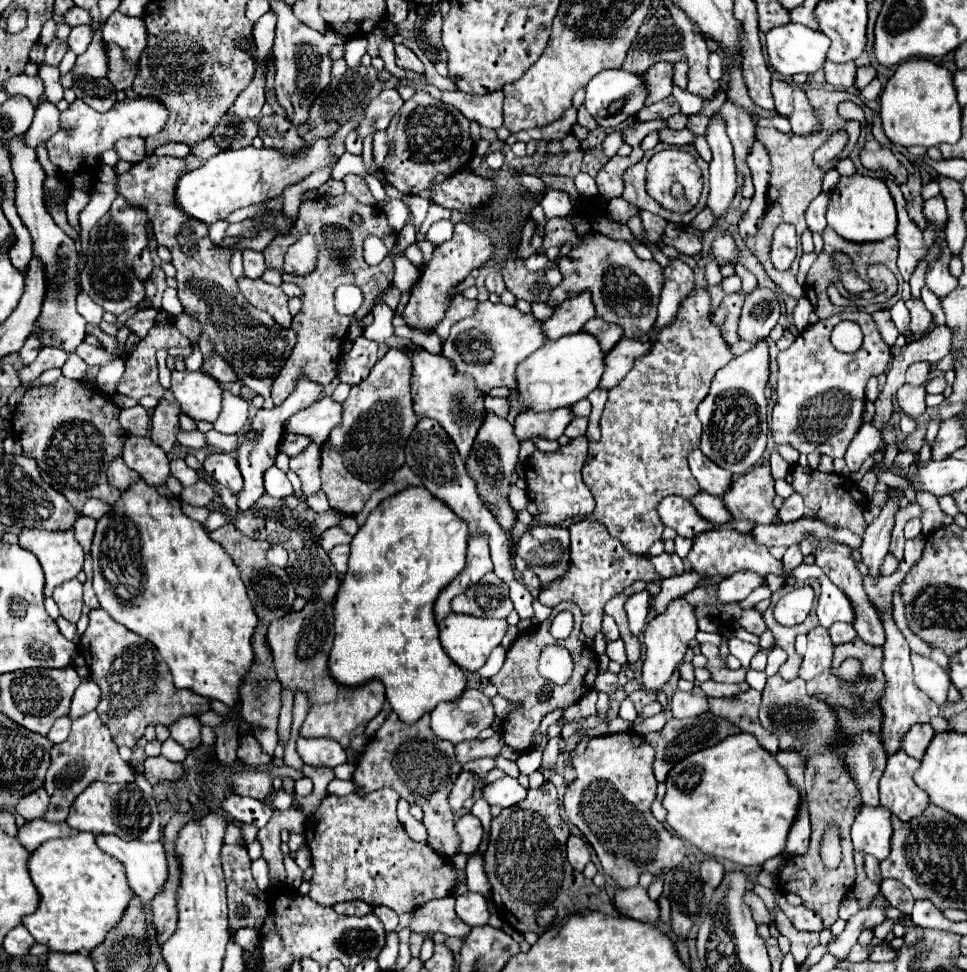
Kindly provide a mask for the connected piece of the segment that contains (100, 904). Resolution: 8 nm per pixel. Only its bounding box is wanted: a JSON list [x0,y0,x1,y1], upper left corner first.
[22,832,132,954]

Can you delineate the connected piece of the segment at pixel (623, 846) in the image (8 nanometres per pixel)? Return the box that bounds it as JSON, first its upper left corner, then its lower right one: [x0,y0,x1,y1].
[566,732,686,890]

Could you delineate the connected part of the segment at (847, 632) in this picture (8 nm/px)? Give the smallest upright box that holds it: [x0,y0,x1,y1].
[828,622,856,646]

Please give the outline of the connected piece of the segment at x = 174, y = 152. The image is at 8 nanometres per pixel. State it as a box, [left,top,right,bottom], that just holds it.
[154,144,190,158]

